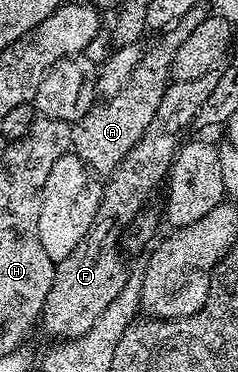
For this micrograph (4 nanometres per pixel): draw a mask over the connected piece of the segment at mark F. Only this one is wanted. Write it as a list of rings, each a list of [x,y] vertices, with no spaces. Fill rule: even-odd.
[[[214,69],[197,79],[172,80],[165,95],[161,95],[161,104],[157,106],[157,115],[153,115],[153,123],[145,127],[145,135],[137,139],[137,147],[133,147],[133,151],[129,151],[129,155],[125,155],[123,162],[110,174],[108,181],[111,182],[102,186],[93,227],[89,227],[85,239],[81,239],[72,253],[65,255],[65,259],[55,267],[53,287],[41,318],[41,329],[43,325],[44,331],[55,337],[53,339],[85,335],[125,287],[129,265],[127,261],[123,262],[123,235],[135,218],[148,208],[150,201],[147,200],[155,186],[166,182],[175,153],[184,140],[183,132],[191,124],[196,124],[201,107],[205,107],[205,99],[209,99],[213,87],[217,87],[219,74],[220,70]]]

